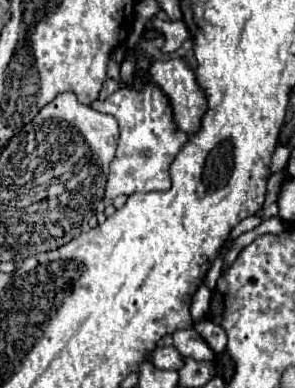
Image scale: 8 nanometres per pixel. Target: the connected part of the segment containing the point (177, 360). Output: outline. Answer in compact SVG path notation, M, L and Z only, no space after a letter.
M162 347L146 353L146 361L152 363L156 369L174 369L182 367L182 357L174 347Z

